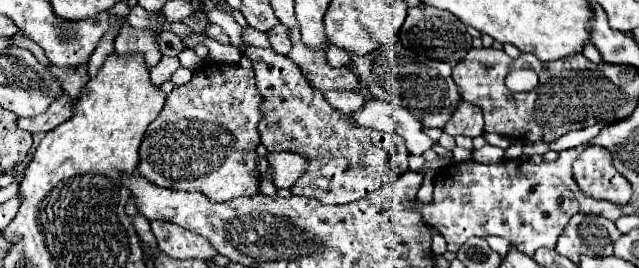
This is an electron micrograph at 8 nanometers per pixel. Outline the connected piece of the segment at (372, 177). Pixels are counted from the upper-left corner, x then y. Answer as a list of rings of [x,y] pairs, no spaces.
[[[251,47],[245,55],[253,61],[257,89],[263,95],[263,119],[259,125],[261,143],[271,153],[293,151],[309,157],[305,177],[291,187],[293,195],[317,197],[321,203],[333,205],[351,203],[395,181],[407,171],[411,153],[397,133],[353,125],[349,115],[331,107],[319,91],[309,87],[299,67],[289,57],[259,47]]]

